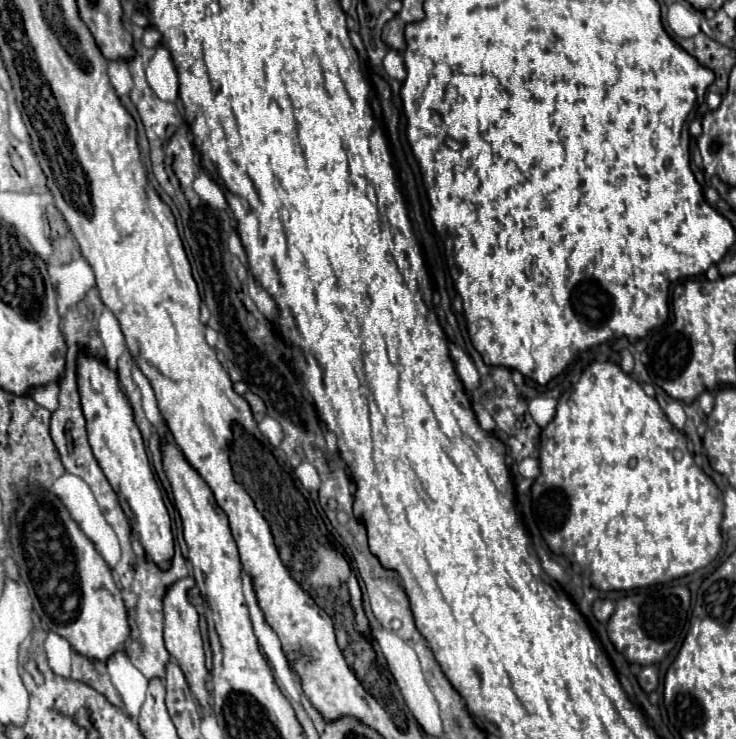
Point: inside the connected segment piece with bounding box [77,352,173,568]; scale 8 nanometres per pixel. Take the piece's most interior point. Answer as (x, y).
(116, 442)

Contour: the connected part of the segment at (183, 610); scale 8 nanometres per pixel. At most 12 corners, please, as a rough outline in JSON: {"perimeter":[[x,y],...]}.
{"perimeter":[[193,578],[163,594],[165,646],[191,692],[209,710]]}

